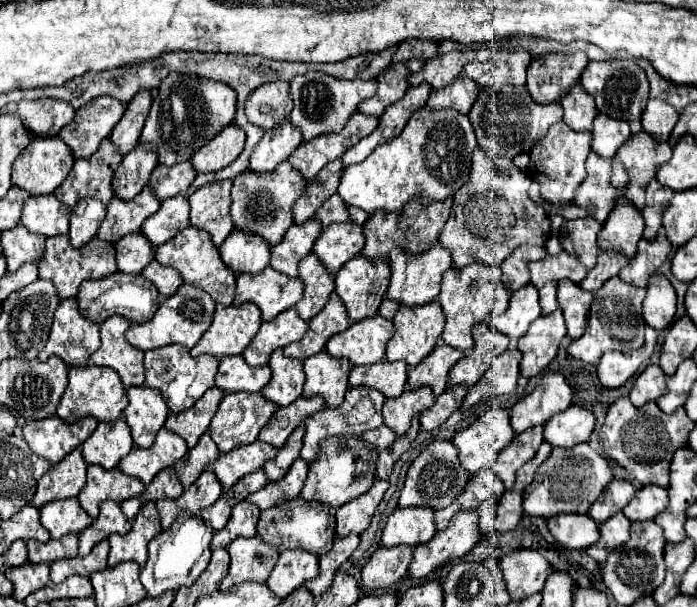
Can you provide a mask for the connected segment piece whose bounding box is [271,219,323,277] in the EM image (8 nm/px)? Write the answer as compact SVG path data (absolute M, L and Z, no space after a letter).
M309 219L303 225L291 225L281 243L271 247L271 267L289 277L297 277L299 261L311 253L313 243L321 235L321 223Z

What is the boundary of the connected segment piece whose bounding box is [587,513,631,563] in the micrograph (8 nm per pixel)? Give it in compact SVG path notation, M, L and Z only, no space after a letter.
M615 513L613 517L609 517L609 521L603 521L599 525L601 537L597 543L589 545L587 555L593 557L597 563L603 563L605 557L621 543L625 543L629 539L629 519L623 513Z

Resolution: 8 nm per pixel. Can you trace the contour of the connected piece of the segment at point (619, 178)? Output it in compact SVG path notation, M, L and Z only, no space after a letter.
M613 157L613 173L611 173L613 185L627 185L627 179L629 179L629 175L625 173L625 167L621 165L621 161L617 161Z

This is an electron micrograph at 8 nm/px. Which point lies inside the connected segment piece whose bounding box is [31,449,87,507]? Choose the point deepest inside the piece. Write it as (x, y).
(66, 479)

